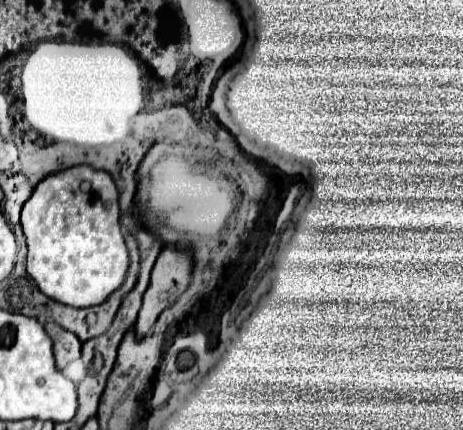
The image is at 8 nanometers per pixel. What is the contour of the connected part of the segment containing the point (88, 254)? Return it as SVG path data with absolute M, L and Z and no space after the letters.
M78 165L48 175L24 203L20 225L28 243L26 271L46 297L68 307L94 307L124 283L130 257L120 231L118 189L108 171Z

